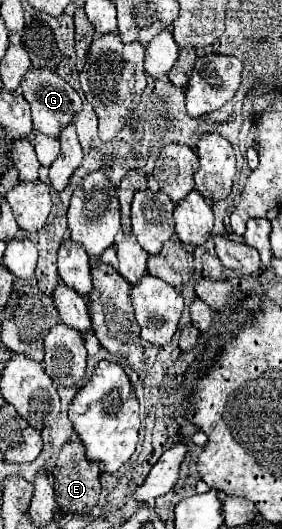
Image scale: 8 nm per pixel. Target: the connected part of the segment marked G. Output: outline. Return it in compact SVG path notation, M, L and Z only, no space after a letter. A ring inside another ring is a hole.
M30 69L22 77L20 87L22 87L24 99L30 103L30 109L32 109L32 123L40 133L58 137L60 129L64 129L64 125L68 125L68 121L74 121L76 113L80 111L82 103L80 103L78 91L74 91L64 79L60 79L50 69Z

